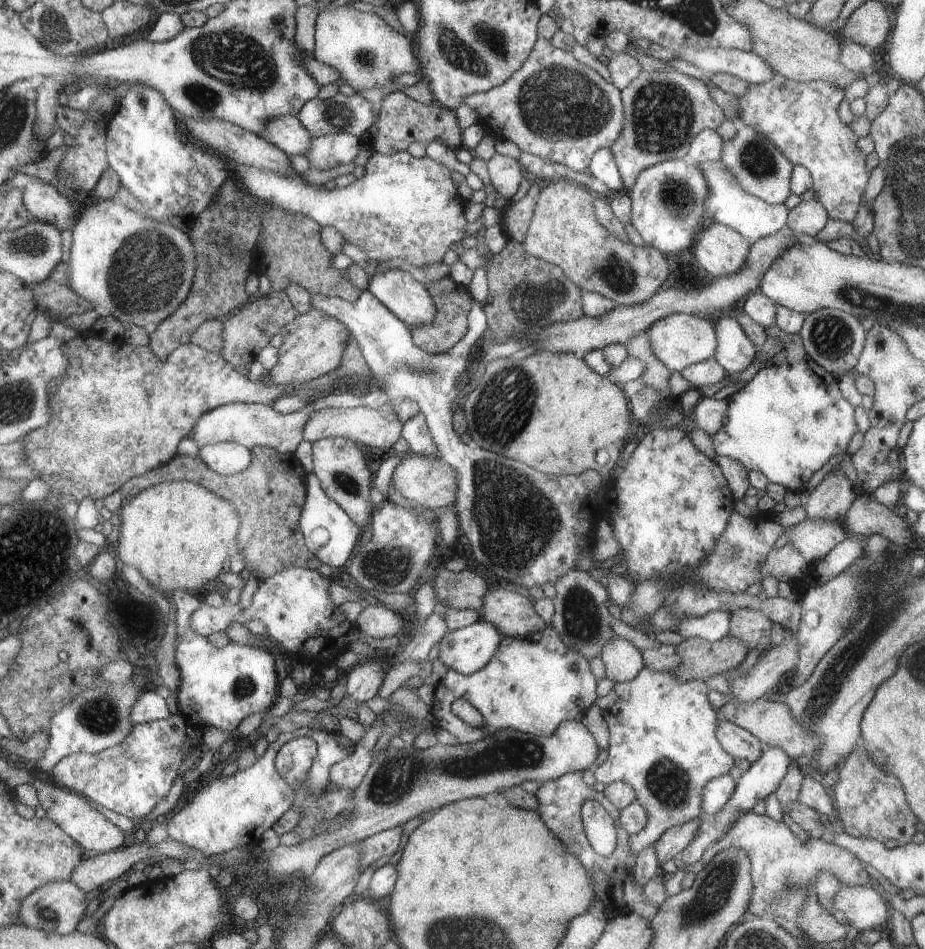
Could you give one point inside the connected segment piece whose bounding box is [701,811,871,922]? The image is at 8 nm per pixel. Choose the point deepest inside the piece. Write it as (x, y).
(784, 869)

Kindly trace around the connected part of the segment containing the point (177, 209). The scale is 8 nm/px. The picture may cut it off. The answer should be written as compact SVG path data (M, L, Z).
M139 83L129 85L129 92L116 104L105 128L109 168L118 174L121 185L140 200L140 204L146 208L146 217L158 221L182 214L186 220L192 219L194 222L198 214L208 208L226 180L226 164L222 158L204 152L190 142L182 144L174 110L160 92Z

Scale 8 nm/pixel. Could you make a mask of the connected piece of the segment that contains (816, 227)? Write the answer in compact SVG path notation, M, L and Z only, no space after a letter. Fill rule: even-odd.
M813 198L802 201L795 208L789 210L788 226L797 233L800 238L815 238L829 220L827 210Z

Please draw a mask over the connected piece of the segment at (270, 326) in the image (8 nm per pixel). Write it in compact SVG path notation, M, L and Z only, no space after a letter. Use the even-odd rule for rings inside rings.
M274 291L266 296L255 296L245 308L230 316L223 324L223 352L221 356L229 362L233 368L238 366L253 365L257 361L257 355L269 345L271 339L282 331L287 323L297 318L296 310L291 304L290 298L284 291Z

